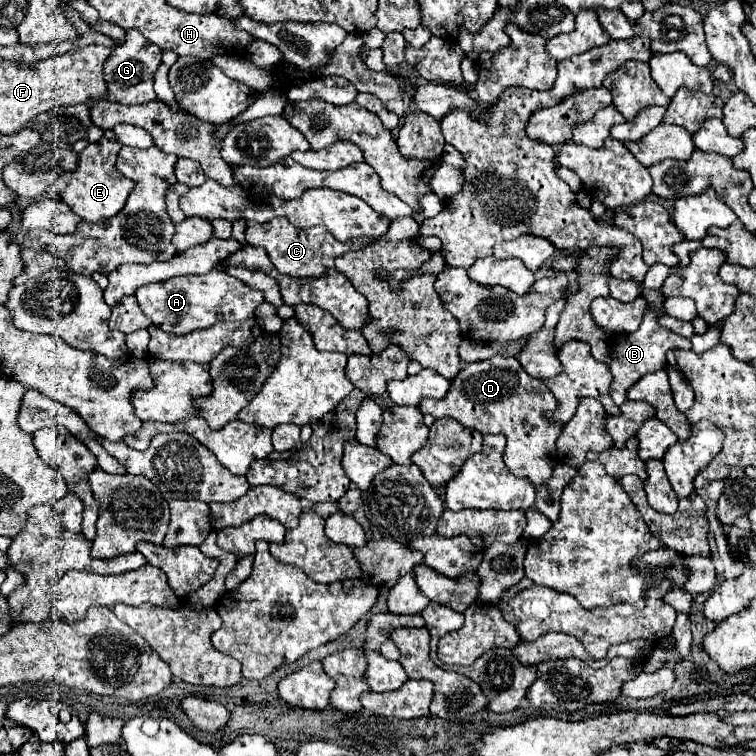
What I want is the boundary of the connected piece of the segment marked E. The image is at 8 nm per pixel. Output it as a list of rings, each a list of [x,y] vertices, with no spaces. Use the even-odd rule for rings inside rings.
[[[102,139],[98,143],[90,143],[80,153],[78,169],[62,173],[60,179],[50,185],[48,193],[50,195],[58,195],[64,203],[70,205],[70,209],[78,217],[82,217],[84,221],[90,221],[90,223],[96,223],[96,221],[110,219],[110,217],[118,215],[124,209],[130,191],[134,189],[134,181],[124,177],[116,169],[116,157],[118,157],[120,147],[122,145],[118,141],[110,141],[110,139]]]

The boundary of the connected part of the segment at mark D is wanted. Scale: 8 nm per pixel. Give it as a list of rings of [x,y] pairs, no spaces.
[[[496,355],[494,359],[466,365],[460,371],[460,375],[452,381],[450,391],[446,393],[444,399],[440,399],[440,401],[438,399],[422,399],[422,403],[418,405],[418,409],[424,415],[430,413],[434,419],[452,417],[458,423],[462,423],[464,427],[476,429],[480,433],[504,433],[508,437],[506,455],[504,455],[508,469],[518,477],[528,477],[536,487],[546,483],[546,479],[550,479],[550,475],[552,475],[552,469],[558,465],[556,439],[560,437],[562,427],[558,427],[546,419],[546,411],[554,411],[554,407],[556,407],[556,399],[550,395],[546,385],[540,379],[534,379],[532,375],[528,375],[522,369],[518,359],[504,357],[504,355]]]

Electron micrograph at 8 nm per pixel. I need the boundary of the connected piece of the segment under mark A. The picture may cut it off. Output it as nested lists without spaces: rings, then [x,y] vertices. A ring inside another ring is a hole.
[[[212,269],[206,275],[176,277],[160,283],[150,283],[136,291],[136,301],[152,323],[166,331],[184,335],[196,329],[206,329],[218,321],[242,321],[254,317],[254,309],[264,301],[258,291],[246,287],[242,281],[226,275],[224,269]]]

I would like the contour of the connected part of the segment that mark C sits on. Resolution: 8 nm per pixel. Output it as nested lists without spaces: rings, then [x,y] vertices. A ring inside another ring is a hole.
[[[284,217],[270,219],[266,223],[248,221],[244,235],[246,235],[246,241],[250,245],[266,249],[270,261],[274,263],[274,267],[280,273],[296,275],[296,277],[320,277],[320,275],[326,275],[328,269],[334,269],[334,259],[338,255],[342,255],[342,253],[346,253],[350,249],[362,249],[368,243],[368,239],[354,239],[350,243],[340,243],[340,241],[334,239],[334,235],[330,235],[330,231],[326,231],[326,227],[296,229]]]

